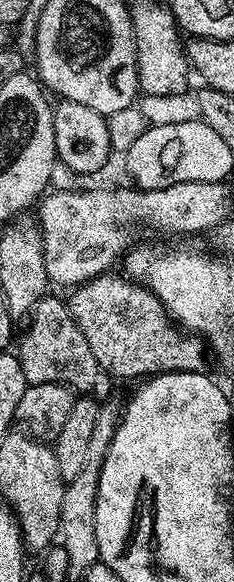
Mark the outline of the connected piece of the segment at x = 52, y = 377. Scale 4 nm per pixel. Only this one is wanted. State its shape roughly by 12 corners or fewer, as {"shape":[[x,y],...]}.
{"shape":[[34,305],[16,342],[29,384],[90,392],[100,371],[69,305]]}

